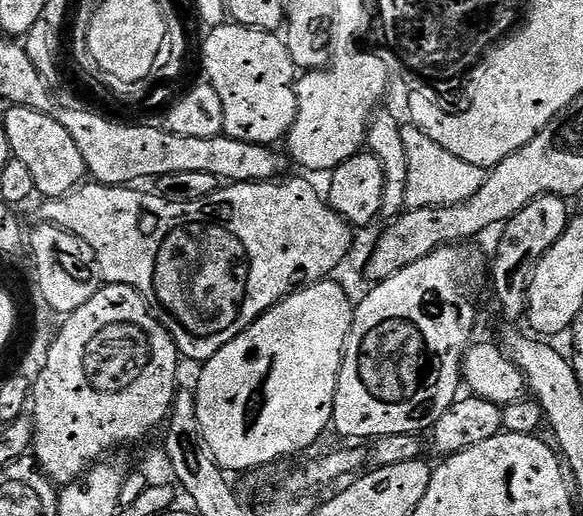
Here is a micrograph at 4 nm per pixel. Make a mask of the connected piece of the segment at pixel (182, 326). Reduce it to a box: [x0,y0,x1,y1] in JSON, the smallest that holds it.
[39,177,353,363]

